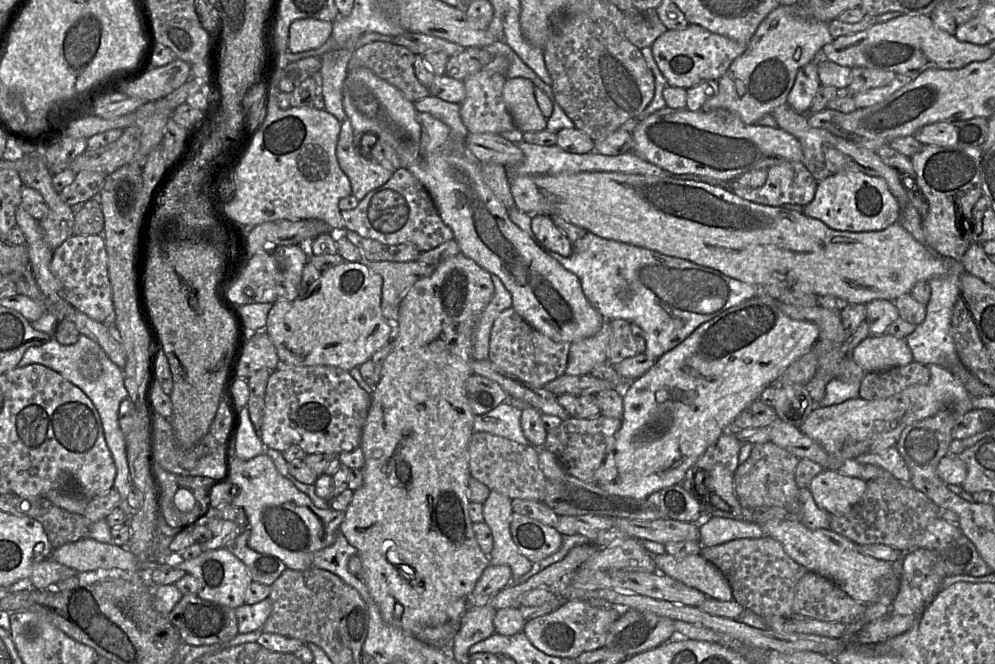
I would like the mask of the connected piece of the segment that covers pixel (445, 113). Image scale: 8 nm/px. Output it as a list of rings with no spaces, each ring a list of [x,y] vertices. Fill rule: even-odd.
[[[430,95],[413,104],[417,111],[429,113],[444,122],[451,129],[452,139],[456,141],[458,148],[460,142],[464,144],[469,132],[461,119],[459,103],[447,102]]]

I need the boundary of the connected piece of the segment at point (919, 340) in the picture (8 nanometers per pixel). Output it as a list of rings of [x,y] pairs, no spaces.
[[[944,258],[948,261],[949,272],[944,276],[933,278],[929,281],[931,296],[926,304],[925,319],[919,324],[915,331],[905,338],[913,355],[913,362],[919,364],[937,364],[946,370],[961,362],[951,333],[951,318],[954,305],[960,295],[960,273],[963,272],[959,262],[952,258]]]

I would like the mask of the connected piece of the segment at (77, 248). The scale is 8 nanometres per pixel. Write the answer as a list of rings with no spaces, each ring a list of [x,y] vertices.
[[[102,234],[72,235],[52,252],[51,270],[62,286],[62,298],[90,318],[114,329],[115,310]]]

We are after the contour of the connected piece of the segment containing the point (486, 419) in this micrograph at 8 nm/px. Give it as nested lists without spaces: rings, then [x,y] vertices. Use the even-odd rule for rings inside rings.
[[[503,402],[483,415],[475,415],[473,432],[487,432],[507,438],[522,445],[530,445],[523,434],[521,410],[509,402]]]

